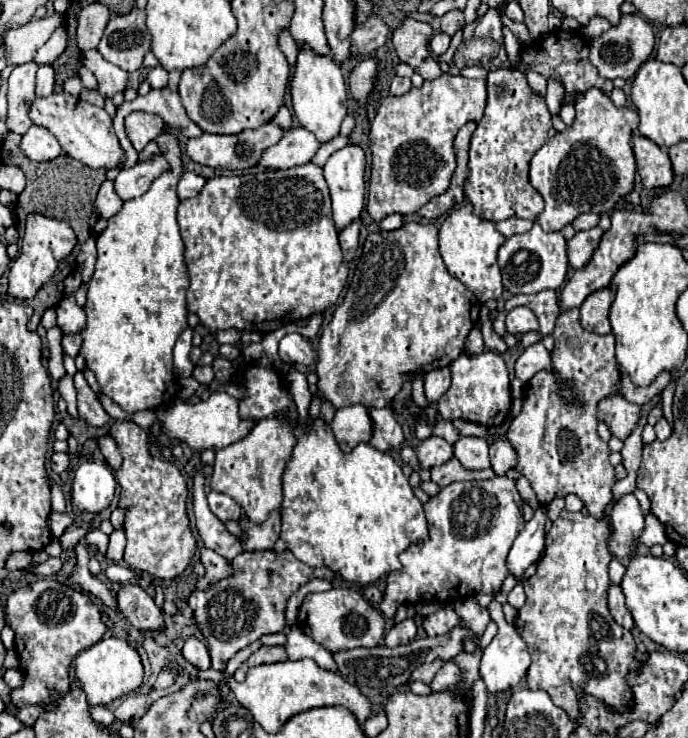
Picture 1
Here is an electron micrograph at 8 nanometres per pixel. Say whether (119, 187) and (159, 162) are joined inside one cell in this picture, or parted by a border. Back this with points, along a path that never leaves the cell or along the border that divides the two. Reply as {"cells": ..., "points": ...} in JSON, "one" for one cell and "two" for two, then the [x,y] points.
{"cells":"one","points":[[144,169]]}

